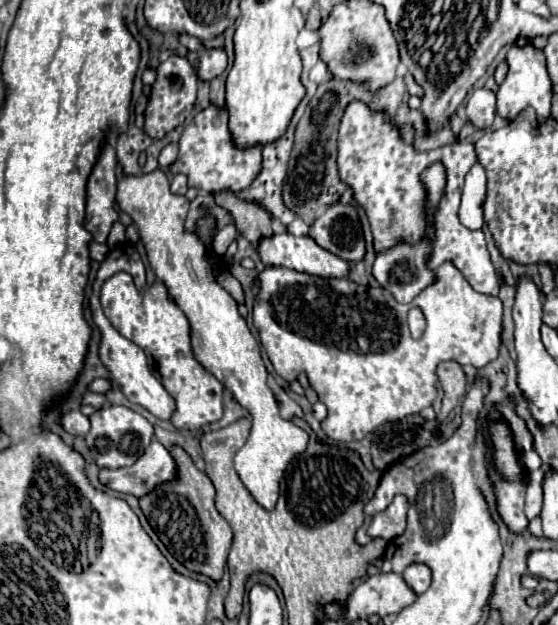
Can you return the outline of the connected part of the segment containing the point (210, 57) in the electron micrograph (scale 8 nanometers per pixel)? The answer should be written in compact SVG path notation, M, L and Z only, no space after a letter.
M222 48L206 50L198 64L198 78L200 80L212 80L220 76L226 70L226 52Z

